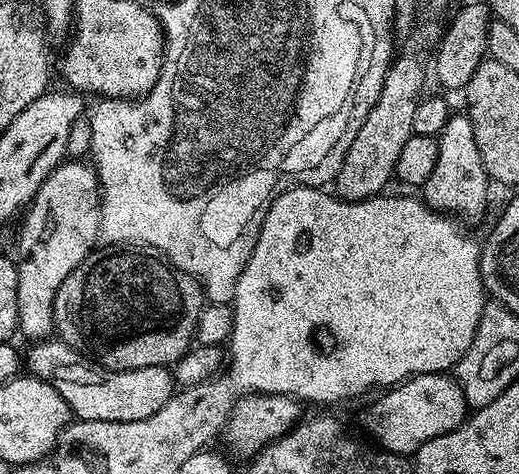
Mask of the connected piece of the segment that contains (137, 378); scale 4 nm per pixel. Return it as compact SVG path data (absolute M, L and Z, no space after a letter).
M37 340L32 343L27 354L27 370L32 377L43 380L67 400L70 411L80 421L103 420L104 422L130 422L131 420L147 420L159 412L167 404L167 400L175 393L175 383L170 367L152 366L151 368L139 368L138 370L109 370L100 366L96 360L86 358L77 350L71 349L67 343L60 340Z

